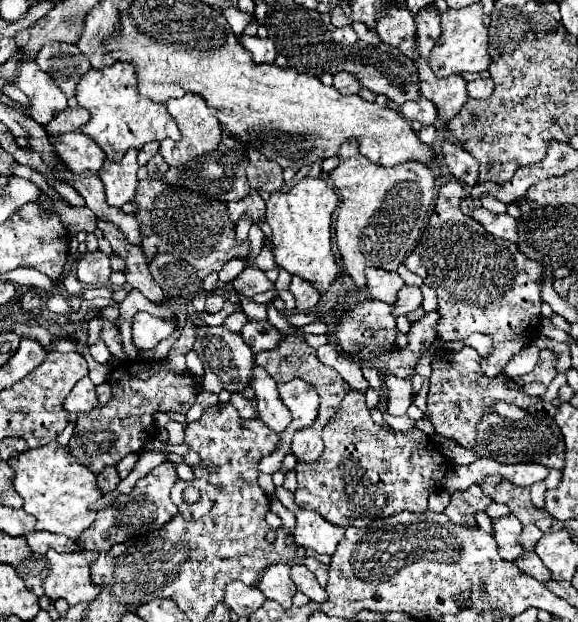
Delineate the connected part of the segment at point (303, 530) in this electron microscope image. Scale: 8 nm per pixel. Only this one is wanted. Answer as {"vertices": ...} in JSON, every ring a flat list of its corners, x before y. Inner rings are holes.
{"vertices":[[297,508,295,516,297,516,297,524,293,530,295,544,303,548,311,548,317,554,333,556,339,544,339,538,343,538,345,530,329,524,325,518,321,518,313,510]]}

